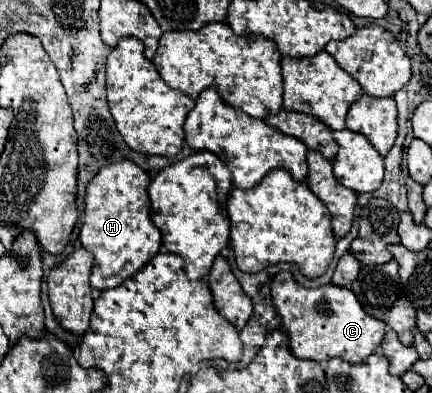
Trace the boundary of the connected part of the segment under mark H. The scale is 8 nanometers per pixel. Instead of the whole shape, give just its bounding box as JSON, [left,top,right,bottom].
[78,160,162,290]

